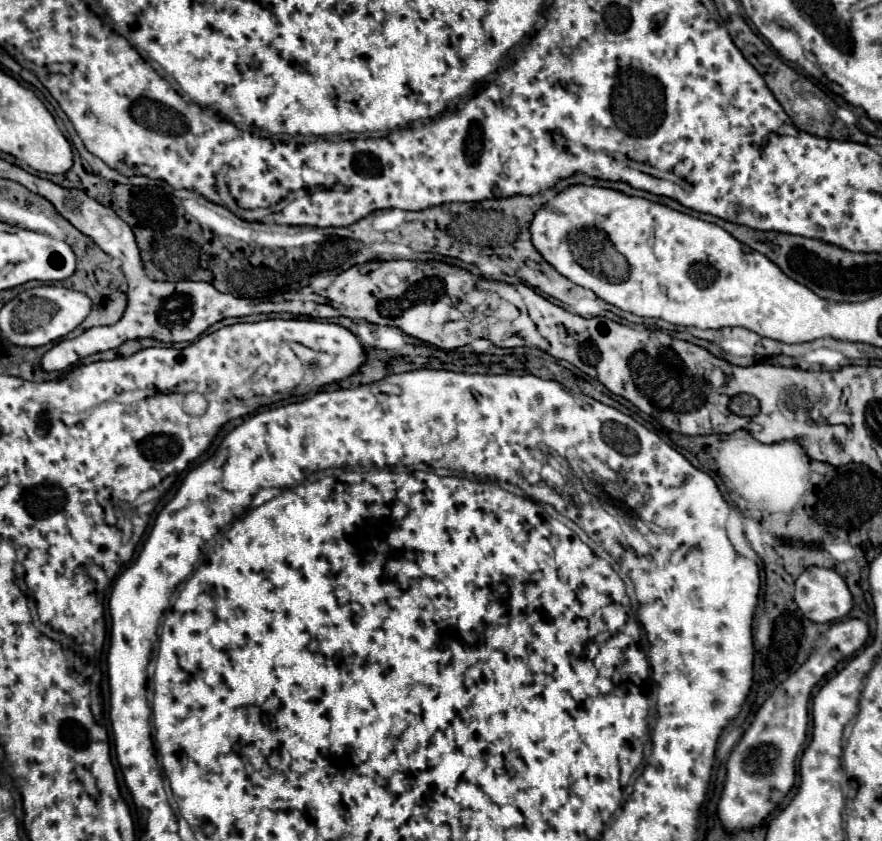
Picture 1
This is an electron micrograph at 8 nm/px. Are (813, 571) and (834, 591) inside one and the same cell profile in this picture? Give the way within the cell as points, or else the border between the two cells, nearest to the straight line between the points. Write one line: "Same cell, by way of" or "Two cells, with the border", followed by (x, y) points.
Same cell, by way of (830, 575)

